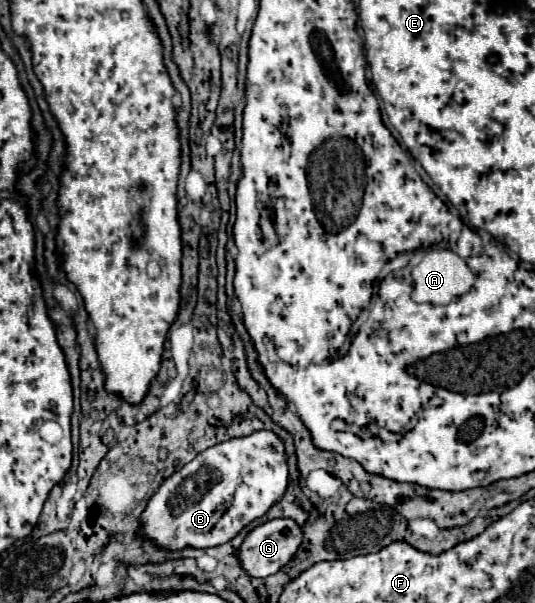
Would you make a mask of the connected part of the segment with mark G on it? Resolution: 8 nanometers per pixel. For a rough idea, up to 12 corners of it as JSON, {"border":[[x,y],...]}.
{"border":[[289,518],[255,526],[237,558],[271,576],[293,558],[301,528]]}

